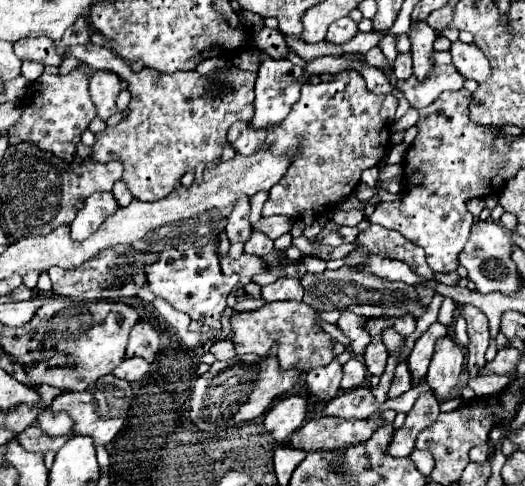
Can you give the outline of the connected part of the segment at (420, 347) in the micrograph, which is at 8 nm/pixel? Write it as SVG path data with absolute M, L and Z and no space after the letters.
M435 322L417 342L415 342L415 348L407 360L409 364L409 372L411 372L411 382L413 384L419 384L425 380L427 376L427 366L431 362L431 356L433 356L433 350L435 350L435 340L445 336L447 334L447 328L439 322Z

